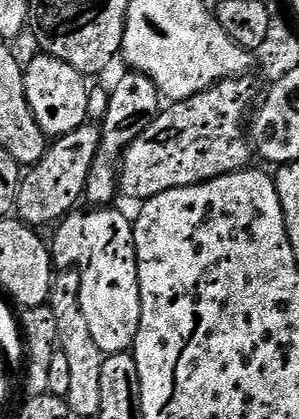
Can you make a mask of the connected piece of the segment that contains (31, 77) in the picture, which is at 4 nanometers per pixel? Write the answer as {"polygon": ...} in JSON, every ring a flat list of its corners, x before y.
{"polygon":[[44,52,38,53,38,58,33,58,24,67,25,91,27,92,27,104,39,124,39,128,47,136,60,136,75,132,75,128,86,125,89,114,89,90,85,87,86,75,78,72,71,64,63,60,53,58]]}

